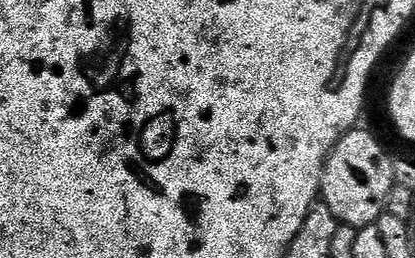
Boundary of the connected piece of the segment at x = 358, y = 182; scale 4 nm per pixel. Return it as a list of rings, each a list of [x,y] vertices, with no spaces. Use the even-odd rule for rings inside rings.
[[[357,131],[346,132],[325,160],[319,196],[338,222],[359,229],[376,224],[383,215],[387,208],[385,203],[395,189],[395,181],[394,157],[385,153],[384,146],[371,133]]]

